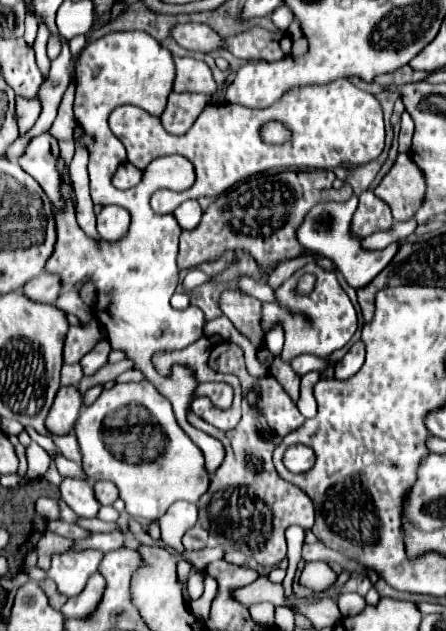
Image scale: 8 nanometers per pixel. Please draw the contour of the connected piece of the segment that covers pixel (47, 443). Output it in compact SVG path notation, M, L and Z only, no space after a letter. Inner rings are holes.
M25 427L24 429L27 431L33 441L39 443L39 445L41 445L41 447L43 447L43 449L49 453L49 457L51 457L51 459L57 459L59 451L57 451L57 447L55 447L55 443L53 443L53 439L51 439L51 437L39 435L39 433L37 433L37 431L31 427Z

